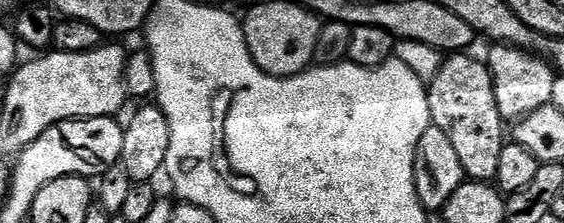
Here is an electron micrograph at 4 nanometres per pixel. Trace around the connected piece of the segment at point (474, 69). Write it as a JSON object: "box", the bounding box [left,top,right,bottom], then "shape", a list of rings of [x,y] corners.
{"box":[427,52,507,183],"shape":[[[453,52],[442,61],[435,80],[427,84],[429,92],[429,120],[451,140],[455,152],[459,156],[459,164],[463,164],[466,179],[474,182],[492,183],[499,172],[499,156],[507,144],[507,123],[501,117],[499,104],[495,100],[493,77],[488,65],[477,58],[472,58],[469,52]]]}

